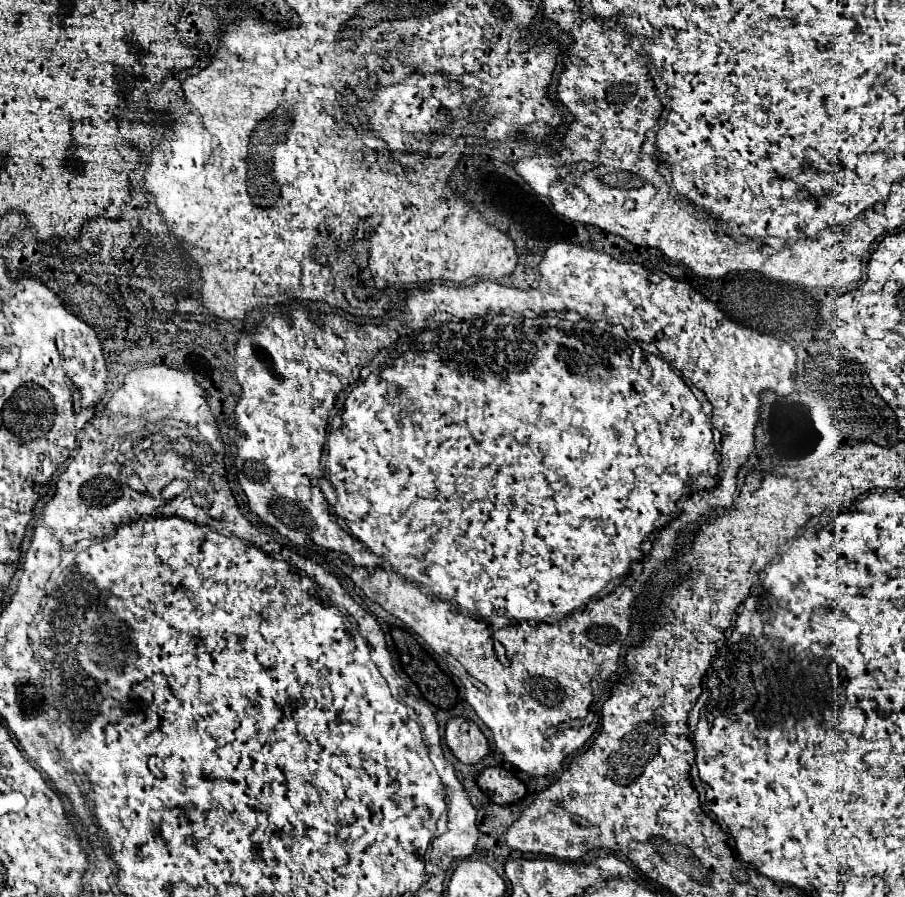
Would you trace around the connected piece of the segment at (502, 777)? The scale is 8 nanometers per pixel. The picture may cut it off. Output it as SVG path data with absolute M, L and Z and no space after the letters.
M487 768L479 776L479 788L495 804L501 804L501 806L509 806L509 804L519 802L527 792L525 784L503 768Z

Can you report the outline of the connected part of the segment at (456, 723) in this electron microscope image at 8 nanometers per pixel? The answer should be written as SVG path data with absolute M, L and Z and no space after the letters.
M467 718L449 720L445 730L445 740L453 756L463 764L477 764L489 752L487 738L481 734L477 724Z

